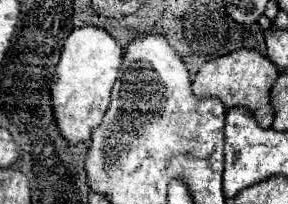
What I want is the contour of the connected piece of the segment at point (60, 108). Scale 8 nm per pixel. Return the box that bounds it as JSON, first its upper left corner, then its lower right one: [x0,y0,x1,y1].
[49,26,123,144]

